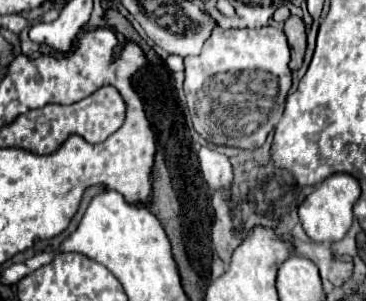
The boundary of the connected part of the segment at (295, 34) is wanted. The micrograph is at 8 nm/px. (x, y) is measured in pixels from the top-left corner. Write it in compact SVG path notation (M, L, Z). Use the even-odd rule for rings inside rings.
M291 16L285 22L285 36L289 40L291 46L291 70L301 68L303 58L305 58L305 50L307 50L307 32L305 32L305 24L299 16Z

